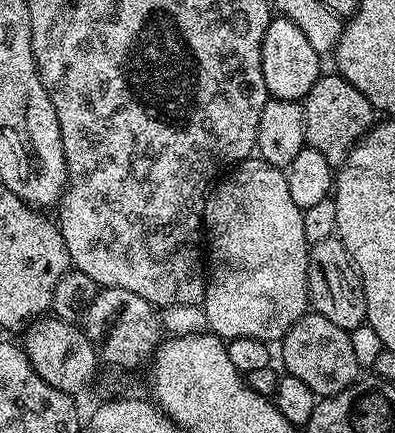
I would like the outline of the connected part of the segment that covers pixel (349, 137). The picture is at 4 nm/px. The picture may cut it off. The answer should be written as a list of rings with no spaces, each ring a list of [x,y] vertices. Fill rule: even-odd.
[[[321,75],[304,97],[302,102],[306,123],[304,140],[307,148],[318,151],[318,155],[325,157],[326,163],[339,167],[347,159],[353,145],[372,128],[378,113],[372,108],[370,99],[362,95],[362,91],[346,83],[344,77],[331,76]]]

